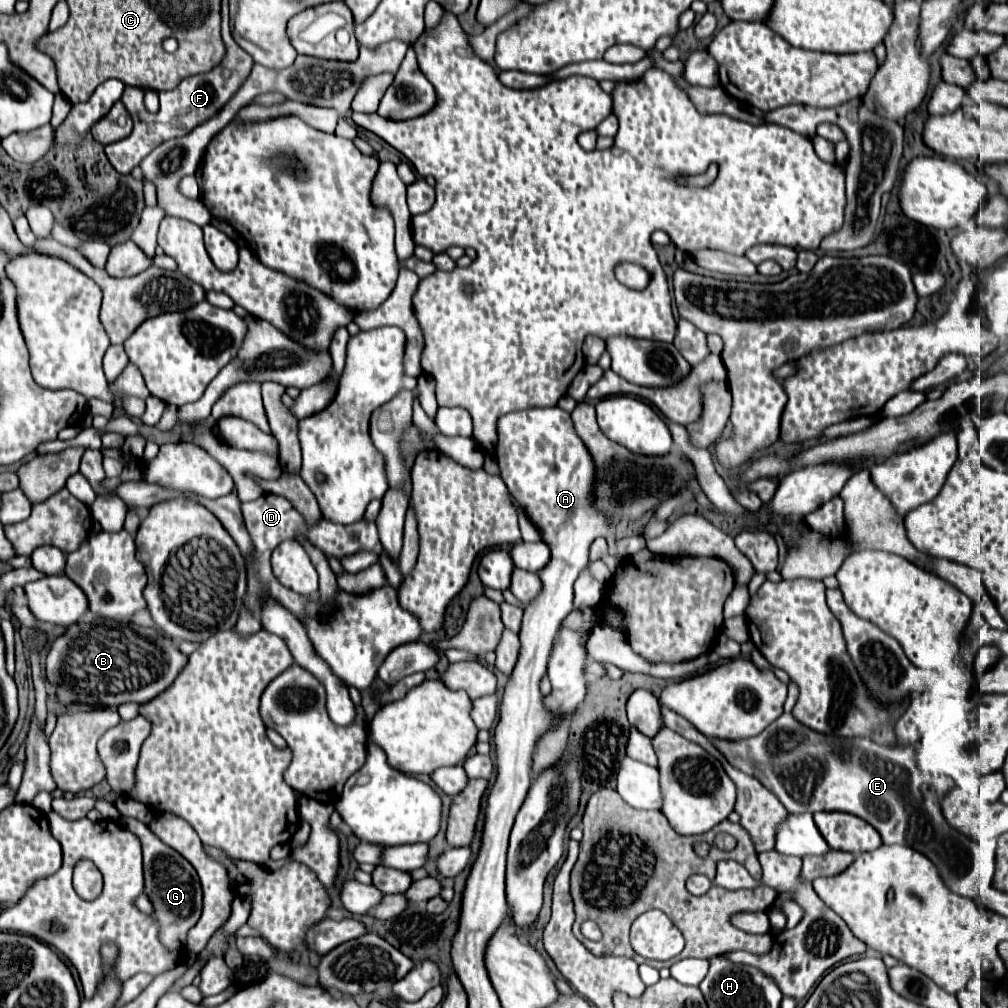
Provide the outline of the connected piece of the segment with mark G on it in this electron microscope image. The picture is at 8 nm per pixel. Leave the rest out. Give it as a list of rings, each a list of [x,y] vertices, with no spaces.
[[[125,819],[125,827],[135,833],[143,845],[143,867],[145,867],[145,893],[151,897],[155,905],[155,919],[161,925],[161,941],[169,949],[183,947],[185,949],[185,935],[187,931],[199,921],[201,917],[201,883],[195,873],[195,867],[175,849],[165,845],[149,831],[149,827],[137,819]]]

